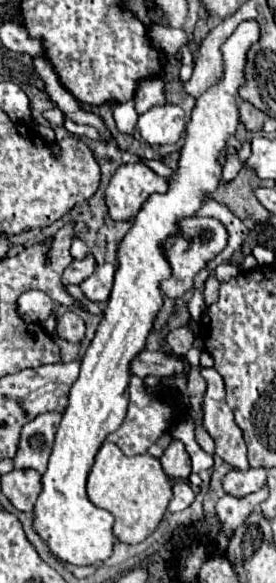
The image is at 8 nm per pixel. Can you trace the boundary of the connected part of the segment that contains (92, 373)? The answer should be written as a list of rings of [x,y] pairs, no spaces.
[[[245,20],[221,44],[223,76],[215,86],[197,98],[195,108],[191,110],[191,120],[185,124],[185,142],[179,152],[177,168],[167,180],[167,192],[151,194],[147,198],[135,216],[131,230],[119,244],[119,266],[115,270],[111,296],[103,310],[95,338],[81,358],[81,372],[71,386],[69,406],[57,428],[49,468],[41,478],[43,492],[35,504],[35,532],[49,546],[51,554],[63,562],[75,566],[101,564],[113,554],[113,516],[91,504],[85,492],[85,482],[103,440],[121,426],[127,414],[131,362],[139,352],[143,352],[155,316],[163,306],[161,282],[171,278],[171,266],[163,254],[163,244],[167,238],[179,234],[179,220],[193,216],[221,182],[221,164],[217,158],[237,130],[237,94],[245,84],[247,50],[259,40],[259,36],[259,24],[255,20]]]

